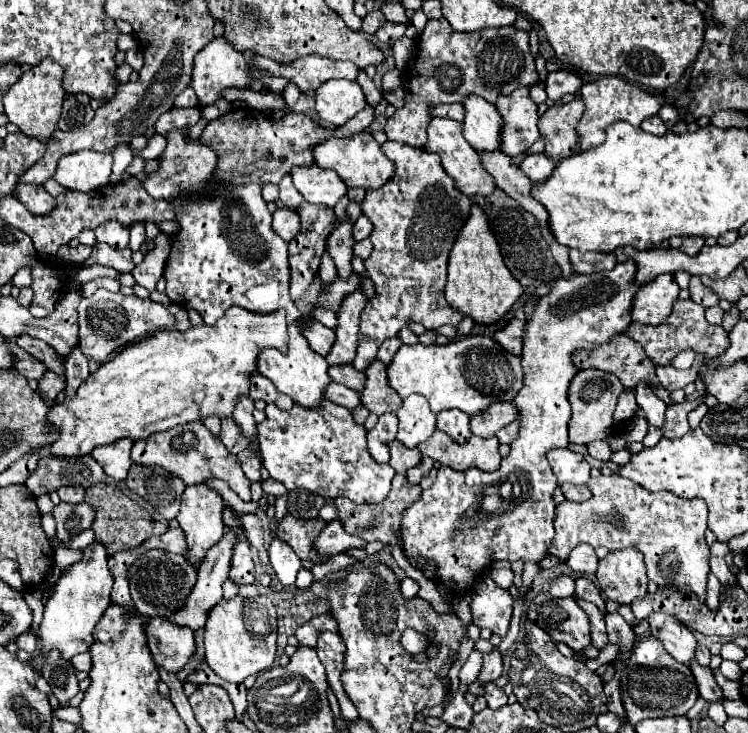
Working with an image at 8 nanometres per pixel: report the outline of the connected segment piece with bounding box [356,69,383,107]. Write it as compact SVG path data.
M360 69L356 81L361 86L367 103L376 107L383 99L383 93L375 86L373 80L366 75L363 69Z

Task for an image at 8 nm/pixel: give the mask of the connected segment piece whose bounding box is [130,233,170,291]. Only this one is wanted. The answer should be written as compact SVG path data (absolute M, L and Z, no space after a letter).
M160 233L154 239L154 243L156 243L154 249L144 255L144 261L130 271L136 279L136 283L148 291L156 289L156 281L162 277L164 263L166 263L166 257L170 253L170 237L166 233Z

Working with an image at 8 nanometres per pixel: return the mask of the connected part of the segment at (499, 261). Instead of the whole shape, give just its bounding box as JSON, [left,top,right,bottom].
[444,203,522,325]

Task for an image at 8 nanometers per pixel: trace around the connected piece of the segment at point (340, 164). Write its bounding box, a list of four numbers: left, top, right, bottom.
[312,131,394,189]

